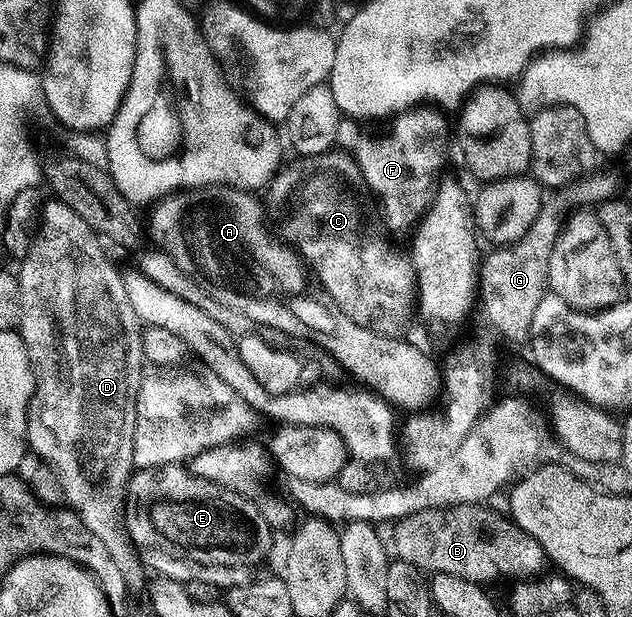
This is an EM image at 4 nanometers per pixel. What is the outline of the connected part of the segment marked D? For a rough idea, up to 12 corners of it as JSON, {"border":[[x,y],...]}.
{"border":[[65,202],[17,268],[30,451],[105,542],[124,519],[142,342],[123,276]]}

